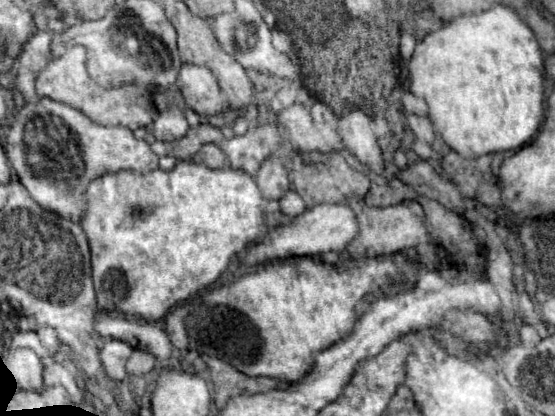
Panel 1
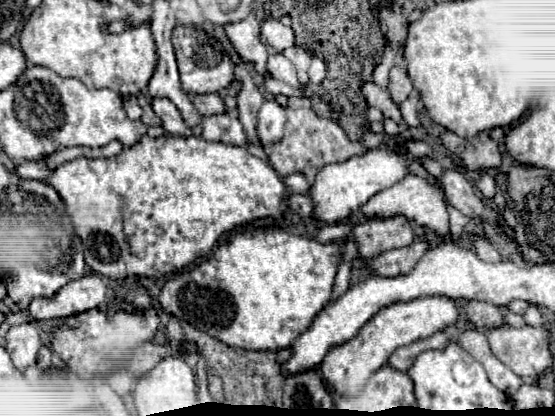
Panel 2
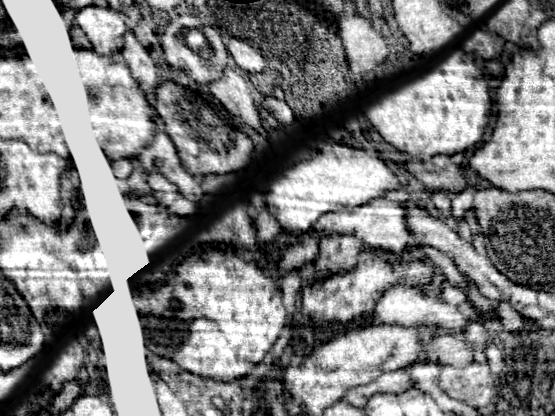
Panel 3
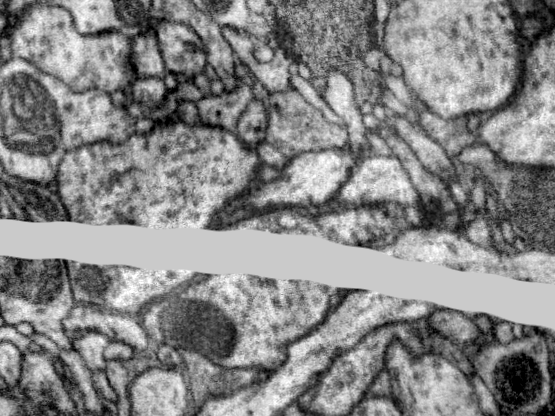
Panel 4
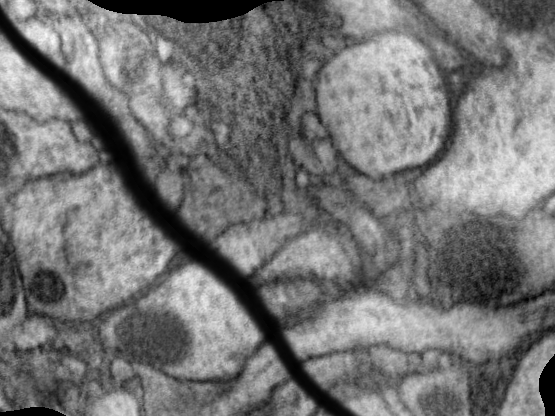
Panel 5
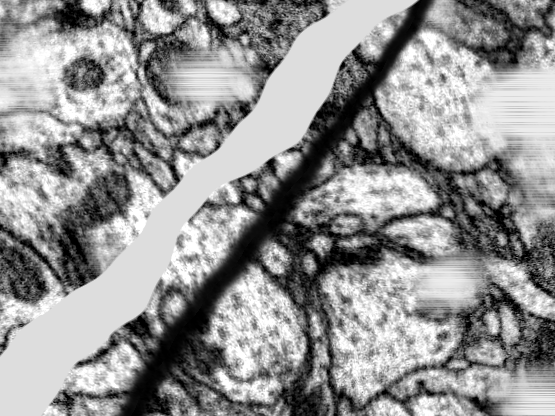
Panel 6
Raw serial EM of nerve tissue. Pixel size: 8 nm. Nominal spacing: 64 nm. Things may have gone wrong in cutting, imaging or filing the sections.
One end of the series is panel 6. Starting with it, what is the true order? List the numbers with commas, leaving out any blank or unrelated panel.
6, 3, 2, 5, 4, 1

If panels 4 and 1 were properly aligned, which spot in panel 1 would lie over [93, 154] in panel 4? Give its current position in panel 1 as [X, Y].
[116, 185]

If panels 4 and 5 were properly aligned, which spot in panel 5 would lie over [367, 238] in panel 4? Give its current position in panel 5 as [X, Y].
[283, 316]

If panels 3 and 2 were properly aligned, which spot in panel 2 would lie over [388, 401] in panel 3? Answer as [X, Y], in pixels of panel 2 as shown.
[438, 361]

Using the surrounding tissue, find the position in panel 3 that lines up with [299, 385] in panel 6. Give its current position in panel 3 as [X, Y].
[261, 370]

